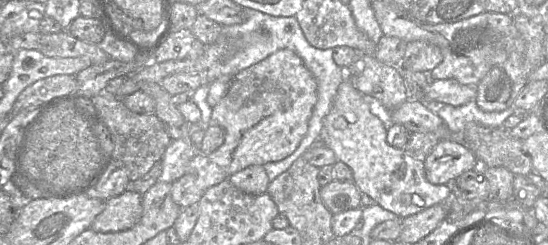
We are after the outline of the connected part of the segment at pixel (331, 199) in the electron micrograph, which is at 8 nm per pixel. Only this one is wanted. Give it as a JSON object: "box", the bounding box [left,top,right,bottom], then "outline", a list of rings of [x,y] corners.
{"box":[320,180,361,214],"outline":[[[333,180],[321,187],[320,196],[332,214],[361,206],[361,192],[353,181]]]}

